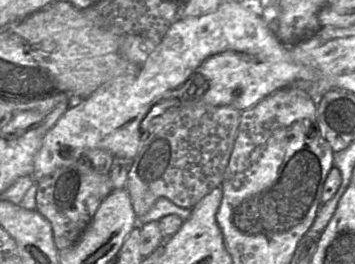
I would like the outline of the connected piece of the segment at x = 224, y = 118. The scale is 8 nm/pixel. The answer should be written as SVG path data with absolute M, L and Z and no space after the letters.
M170 100L158 104L152 115L155 120L150 132L131 161L125 188L137 218L144 216L161 197L182 208L192 209L213 189L221 186L237 137L242 113L240 110L231 106L212 106L202 101L167 108Z

